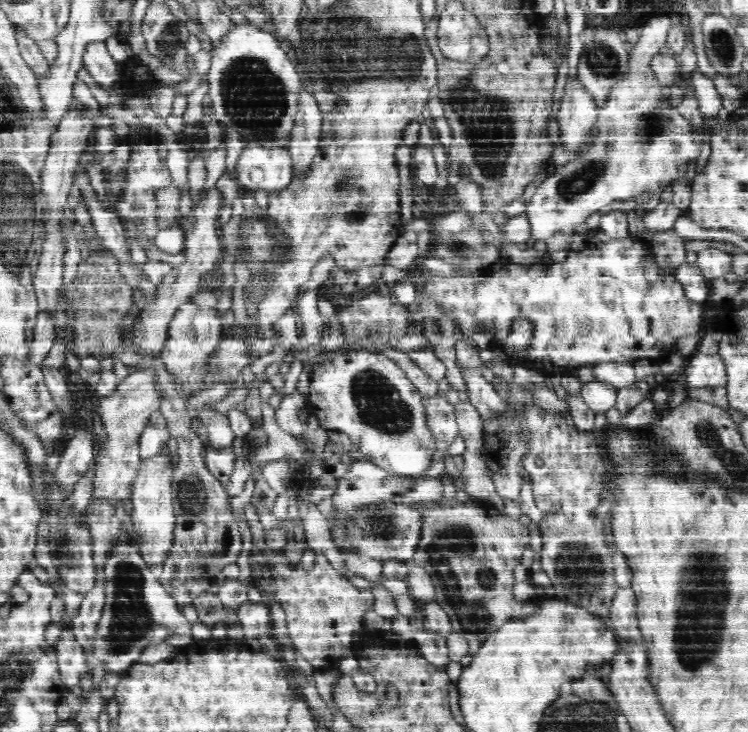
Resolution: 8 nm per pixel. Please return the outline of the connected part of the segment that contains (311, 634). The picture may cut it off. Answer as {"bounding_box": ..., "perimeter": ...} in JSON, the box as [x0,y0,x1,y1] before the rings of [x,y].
{"bounding_box":[266,550,374,672],"perimeter":[[[271,550],[266,566],[276,584],[276,598],[286,610],[292,643],[299,656],[304,656],[303,661],[315,669],[324,672],[338,669],[340,658],[352,648],[354,634],[364,626],[366,614],[374,608],[374,596],[352,586],[352,582],[338,574],[322,554],[316,554],[310,570],[304,570],[306,565],[292,564],[284,551]]]}

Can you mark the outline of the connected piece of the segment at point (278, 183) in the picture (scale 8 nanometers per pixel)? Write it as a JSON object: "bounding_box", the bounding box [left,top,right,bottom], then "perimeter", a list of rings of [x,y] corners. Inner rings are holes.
{"bounding_box":[236,142,292,188],"perimeter":[[[250,142],[236,166],[237,183],[246,188],[284,188],[292,178],[292,155],[286,142]]]}

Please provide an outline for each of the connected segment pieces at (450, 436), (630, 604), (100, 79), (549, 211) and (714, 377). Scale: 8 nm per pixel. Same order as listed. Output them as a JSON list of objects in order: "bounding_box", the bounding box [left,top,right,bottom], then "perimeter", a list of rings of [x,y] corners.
[{"bounding_box":[423,397,459,450],"perimeter":[[[424,397],[423,406],[428,413],[430,429],[438,439],[437,450],[448,450],[459,435],[454,404],[449,404],[445,399]]]},{"bounding_box":[610,586,642,642],"perimeter":[[[630,586],[618,588],[616,596],[612,598],[612,606],[610,606],[610,618],[612,618],[614,632],[618,636],[626,636],[626,638],[634,638],[642,642],[636,610],[638,610],[638,604],[636,604],[634,590]]]},{"bounding_box":[83,41,121,88],"perimeter":[[[97,41],[96,44],[88,46],[83,65],[89,70],[95,82],[106,88],[111,88],[114,83],[121,80],[117,75],[117,65],[106,49],[105,41]]]},{"bounding_box":[525,15,709,241],"perimeter":[[[660,15],[652,17],[639,28],[639,38],[629,46],[628,70],[618,80],[604,106],[598,108],[598,122],[596,122],[596,138],[588,146],[584,155],[572,158],[554,176],[546,178],[536,188],[536,192],[527,202],[525,216],[531,225],[531,237],[538,241],[547,239],[556,232],[570,234],[576,226],[584,223],[591,213],[596,213],[602,206],[608,206],[616,200],[628,200],[641,194],[665,194],[674,179],[685,178],[688,166],[696,161],[700,152],[704,150],[704,139],[708,139],[709,132],[704,130],[703,123],[694,126],[681,113],[681,104],[674,104],[674,92],[670,91],[672,84],[662,84],[651,66],[652,56],[667,42],[670,22],[675,15]]]},{"bounding_box":[683,349,728,390],"perimeter":[[[698,349],[683,369],[688,390],[698,387],[718,387],[727,384],[728,371],[721,352],[704,354]]]}]

